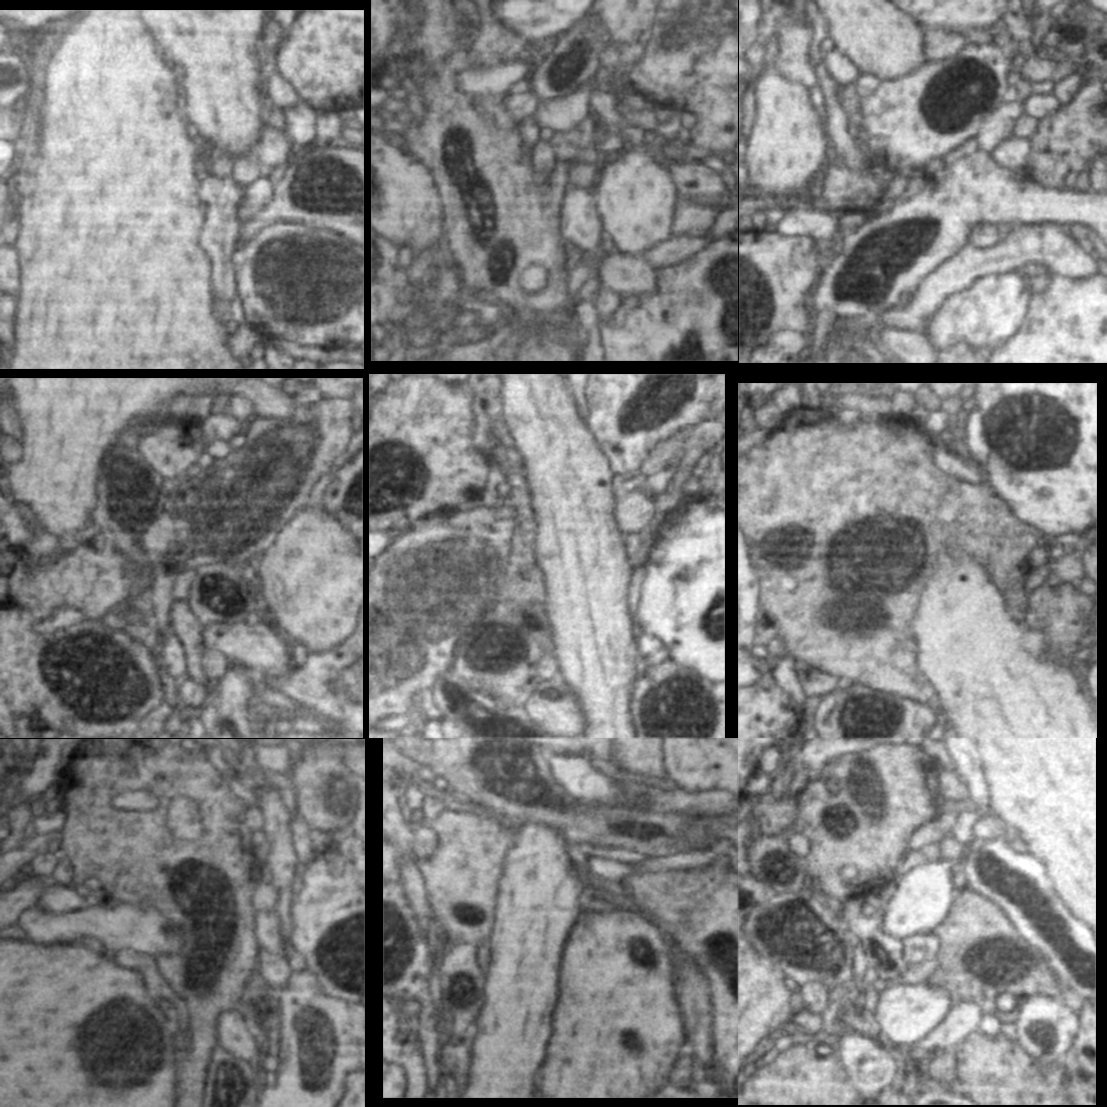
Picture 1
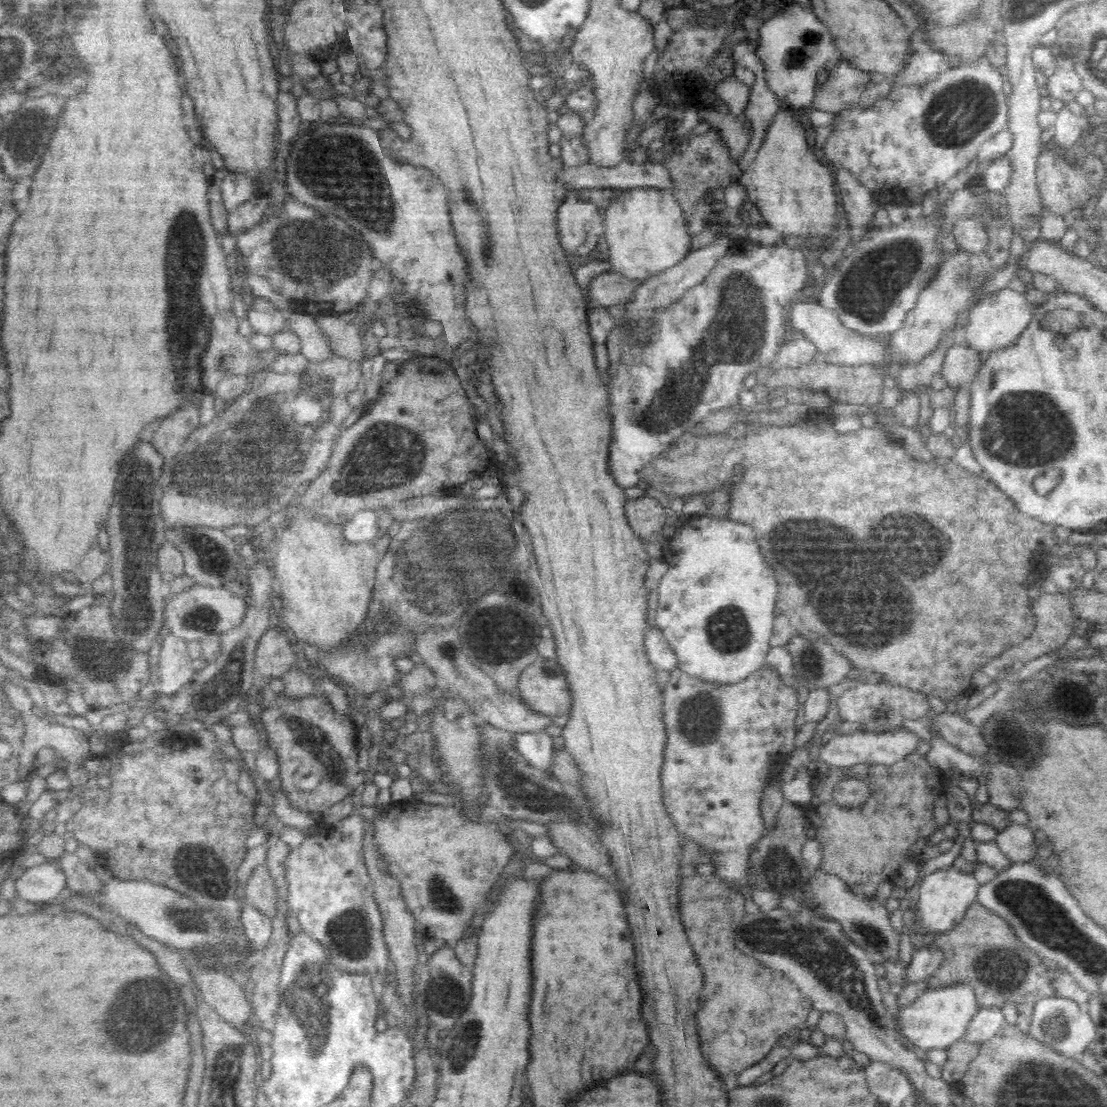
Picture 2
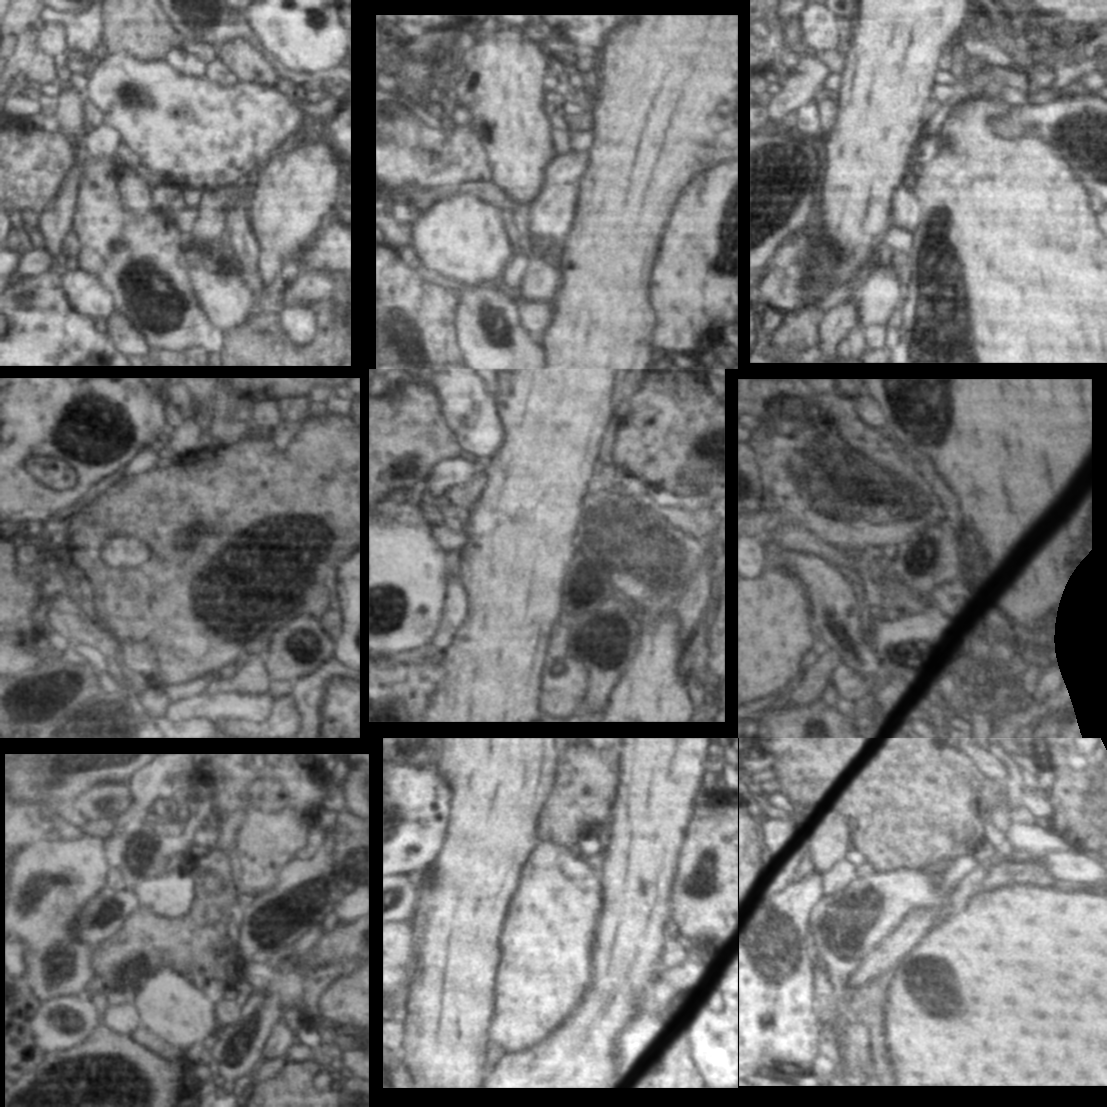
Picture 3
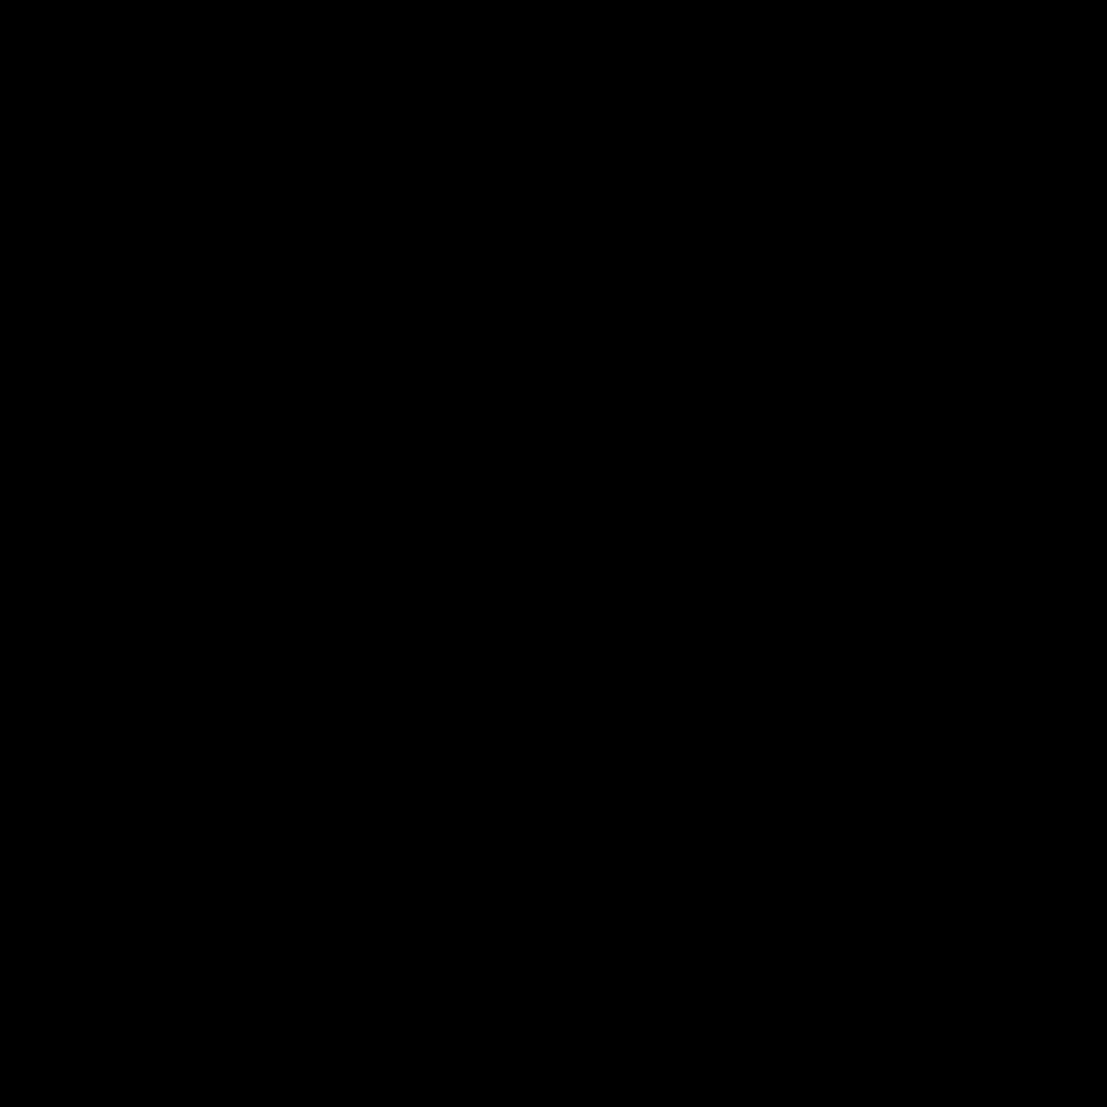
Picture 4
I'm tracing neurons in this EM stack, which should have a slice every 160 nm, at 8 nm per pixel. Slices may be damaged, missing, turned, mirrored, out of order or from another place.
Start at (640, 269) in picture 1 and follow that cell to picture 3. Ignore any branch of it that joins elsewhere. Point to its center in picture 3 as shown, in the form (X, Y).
(541, 282)

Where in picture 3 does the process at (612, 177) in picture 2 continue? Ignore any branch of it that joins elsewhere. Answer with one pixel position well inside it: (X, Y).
(567, 168)

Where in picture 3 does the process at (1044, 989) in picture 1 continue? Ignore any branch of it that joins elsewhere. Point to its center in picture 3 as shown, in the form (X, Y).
(193, 946)

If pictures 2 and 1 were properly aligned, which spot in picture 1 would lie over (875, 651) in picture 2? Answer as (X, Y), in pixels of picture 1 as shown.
(861, 652)

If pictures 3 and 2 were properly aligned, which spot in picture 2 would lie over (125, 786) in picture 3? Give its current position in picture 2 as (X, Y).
(993, 780)

